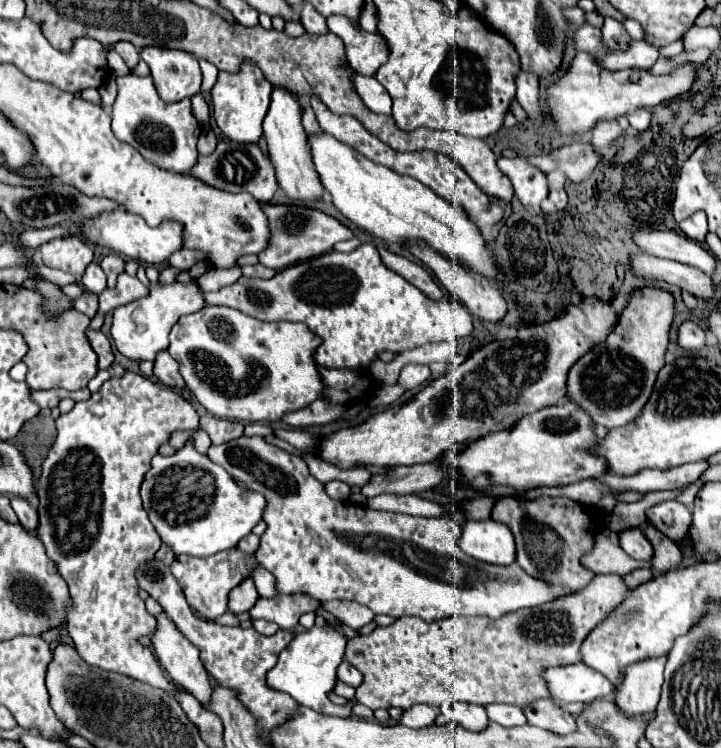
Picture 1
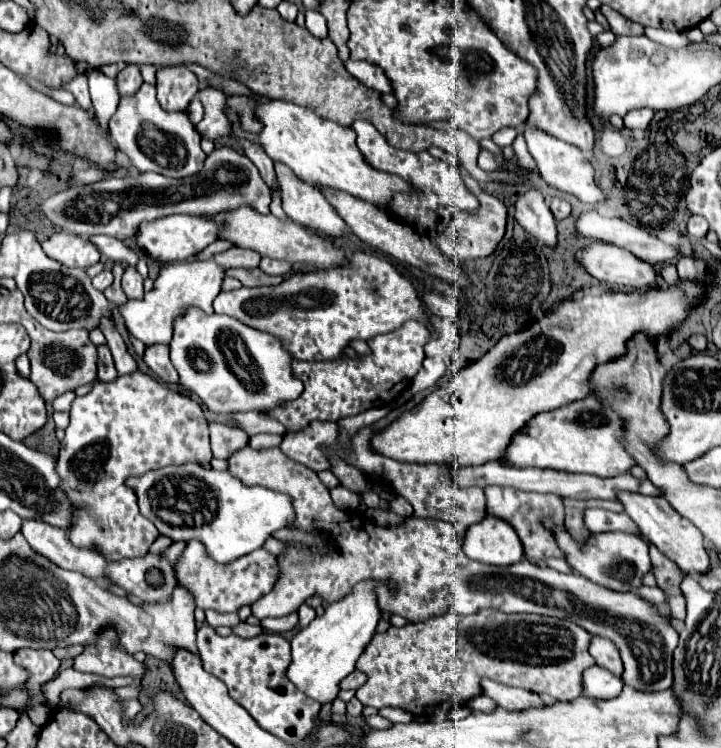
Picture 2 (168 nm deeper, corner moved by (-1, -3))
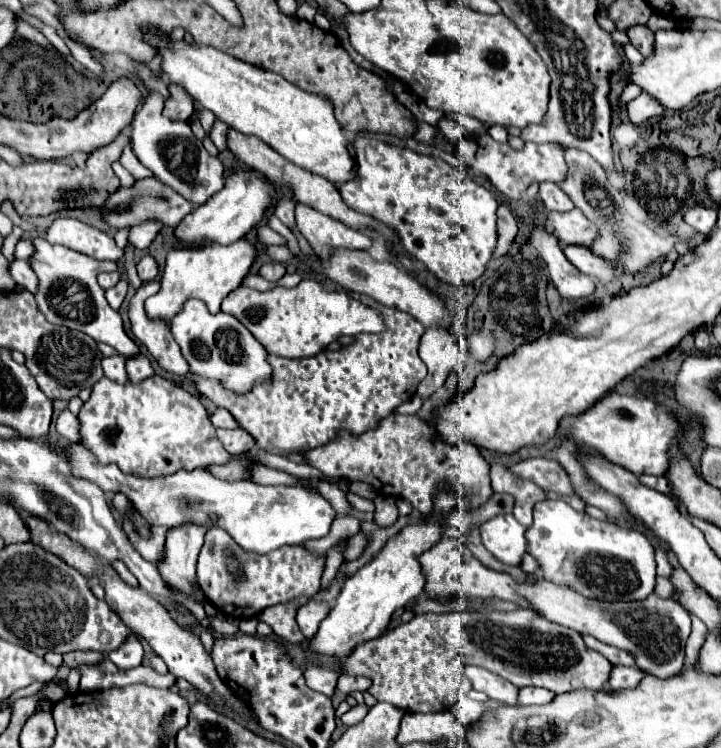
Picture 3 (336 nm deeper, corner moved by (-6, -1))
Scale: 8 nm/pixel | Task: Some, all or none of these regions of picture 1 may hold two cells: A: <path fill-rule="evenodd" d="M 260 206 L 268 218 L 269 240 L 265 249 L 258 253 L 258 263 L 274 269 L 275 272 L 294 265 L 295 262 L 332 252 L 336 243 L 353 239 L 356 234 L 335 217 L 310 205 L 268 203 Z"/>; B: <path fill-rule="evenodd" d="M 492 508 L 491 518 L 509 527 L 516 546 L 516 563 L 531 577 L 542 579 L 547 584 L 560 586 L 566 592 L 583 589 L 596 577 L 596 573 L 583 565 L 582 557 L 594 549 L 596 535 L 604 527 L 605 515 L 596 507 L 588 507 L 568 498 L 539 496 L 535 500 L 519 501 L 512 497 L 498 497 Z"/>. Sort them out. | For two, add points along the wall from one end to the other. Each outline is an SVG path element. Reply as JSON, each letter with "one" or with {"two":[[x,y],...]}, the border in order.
{"A":"one","B":"one"}

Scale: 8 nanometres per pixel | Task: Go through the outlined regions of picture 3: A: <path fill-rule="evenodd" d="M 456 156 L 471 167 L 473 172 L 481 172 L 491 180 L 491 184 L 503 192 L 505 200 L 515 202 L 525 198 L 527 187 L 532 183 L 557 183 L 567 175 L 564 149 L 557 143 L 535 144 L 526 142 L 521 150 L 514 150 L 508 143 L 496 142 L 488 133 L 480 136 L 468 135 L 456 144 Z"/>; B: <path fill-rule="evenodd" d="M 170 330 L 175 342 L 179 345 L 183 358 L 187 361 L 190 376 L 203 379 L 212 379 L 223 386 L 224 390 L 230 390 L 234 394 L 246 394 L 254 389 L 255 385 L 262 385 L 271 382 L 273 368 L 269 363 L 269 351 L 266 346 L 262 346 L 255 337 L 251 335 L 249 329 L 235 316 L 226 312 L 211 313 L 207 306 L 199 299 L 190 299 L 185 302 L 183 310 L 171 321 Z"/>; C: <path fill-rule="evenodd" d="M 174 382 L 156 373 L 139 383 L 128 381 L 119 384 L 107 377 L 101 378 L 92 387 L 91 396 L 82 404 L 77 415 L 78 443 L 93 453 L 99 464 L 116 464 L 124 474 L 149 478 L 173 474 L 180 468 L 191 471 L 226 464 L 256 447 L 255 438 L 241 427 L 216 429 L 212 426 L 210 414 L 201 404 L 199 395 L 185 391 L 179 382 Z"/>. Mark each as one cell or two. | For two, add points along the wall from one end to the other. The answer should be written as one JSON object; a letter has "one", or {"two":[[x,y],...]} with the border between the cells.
{"A":"one","B":"one","C":{"two":[[216,429],[217,441],[235,456]]}}

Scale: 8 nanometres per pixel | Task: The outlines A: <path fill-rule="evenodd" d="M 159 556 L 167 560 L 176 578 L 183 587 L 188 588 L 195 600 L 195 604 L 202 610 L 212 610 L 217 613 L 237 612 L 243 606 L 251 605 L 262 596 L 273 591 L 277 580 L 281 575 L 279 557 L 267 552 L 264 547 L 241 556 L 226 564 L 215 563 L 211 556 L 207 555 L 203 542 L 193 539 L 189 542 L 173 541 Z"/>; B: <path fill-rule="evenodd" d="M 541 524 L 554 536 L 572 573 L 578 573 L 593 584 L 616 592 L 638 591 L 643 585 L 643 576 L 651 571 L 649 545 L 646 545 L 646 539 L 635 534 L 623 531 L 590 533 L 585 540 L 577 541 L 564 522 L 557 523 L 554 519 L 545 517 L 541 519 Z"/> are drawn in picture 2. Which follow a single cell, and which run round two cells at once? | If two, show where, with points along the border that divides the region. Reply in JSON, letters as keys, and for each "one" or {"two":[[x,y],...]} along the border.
{"A":{"two":[[185,543],[175,565],[176,573]]},"B":"one"}

